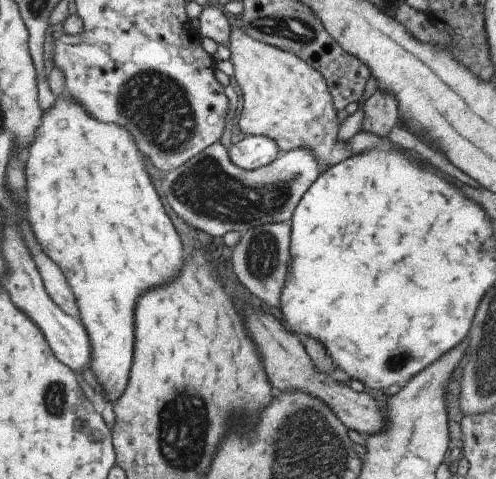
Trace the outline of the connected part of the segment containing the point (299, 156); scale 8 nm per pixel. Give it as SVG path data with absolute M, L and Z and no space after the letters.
M215 140L213 144L203 148L199 154L195 154L182 166L166 172L161 180L161 196L166 197L169 208L191 228L197 228L213 238L215 236L222 237L230 231L242 235L253 227L291 220L301 196L320 175L319 164L317 164L315 156L305 146L293 148L289 152L280 152L270 164L257 168L257 170L241 170L235 164L231 164L227 150L220 140Z

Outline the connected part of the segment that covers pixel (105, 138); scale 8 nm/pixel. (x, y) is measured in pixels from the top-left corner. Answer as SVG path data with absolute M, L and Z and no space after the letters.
M66 93L57 96L52 107L41 114L39 128L35 130L33 142L27 146L24 159L25 200L27 200L27 222L29 222L29 228L33 232L35 242L39 244L38 247L59 268L71 289L79 311L77 320L83 325L90 346L88 368L93 372L97 382L100 384L104 400L109 400L112 404L121 396L128 381L134 347L134 308L136 300L143 293L155 288L155 286L162 287L163 284L171 282L179 274L183 263L179 236L173 229L171 220L165 213L160 198L155 192L144 167L143 154L137 150L137 146L135 146L131 134L127 132L127 128L121 128L121 126L113 123L96 121L73 98L69 98Z

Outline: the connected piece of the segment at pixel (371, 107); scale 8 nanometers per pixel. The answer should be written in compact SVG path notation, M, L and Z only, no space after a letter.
M376 90L364 101L362 110L363 118L359 129L361 132L387 137L389 128L397 122L395 98L389 92Z

